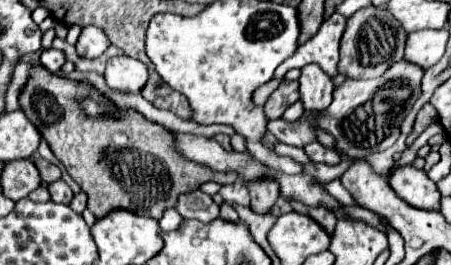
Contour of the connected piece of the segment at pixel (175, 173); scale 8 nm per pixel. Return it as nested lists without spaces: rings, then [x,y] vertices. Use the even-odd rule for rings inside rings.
[[[39,62],[29,70],[29,80],[19,94],[19,106],[39,128],[53,154],[67,168],[69,176],[73,176],[89,196],[89,210],[95,218],[103,218],[109,210],[125,208],[159,220],[163,210],[175,206],[179,194],[197,190],[207,180],[219,184],[231,184],[237,180],[235,172],[215,172],[185,158],[177,150],[175,134],[163,124],[147,120],[133,108],[119,108],[89,80],[61,78],[51,74]],[[83,98],[95,100],[99,106],[109,108],[109,112],[97,118],[87,116],[81,108]],[[117,138],[127,142],[119,142]]]

